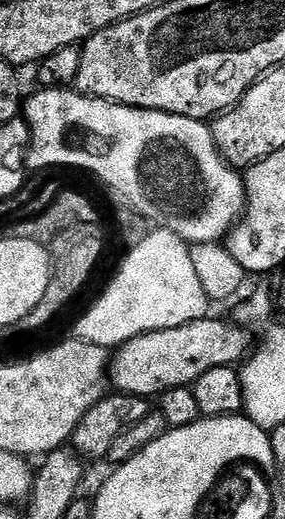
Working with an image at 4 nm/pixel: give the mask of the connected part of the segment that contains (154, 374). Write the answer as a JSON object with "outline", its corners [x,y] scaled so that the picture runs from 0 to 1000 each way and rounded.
{"outline":[[[723,609],[628,632],[519,636],[435,659],[389,690],[393,742],[428,759],[533,769],[600,748],[674,744],[712,717],[740,717],[740,709],[856,699],[881,680],[874,644],[860,638],[870,634],[747,611]]]}

